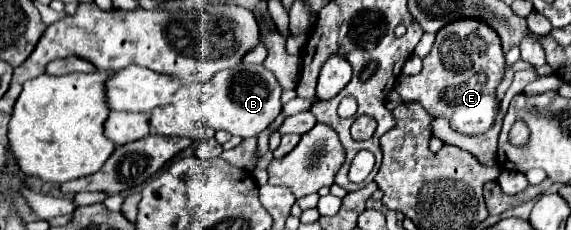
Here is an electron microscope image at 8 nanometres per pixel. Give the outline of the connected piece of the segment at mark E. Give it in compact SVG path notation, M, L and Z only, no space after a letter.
M454 21L438 31L436 43L424 59L422 73L398 77L396 93L404 101L420 103L432 117L448 117L452 127L460 133L486 133L498 113L494 91L504 75L504 51L490 53L490 49L496 47L500 47L500 39L488 25L480 21Z

